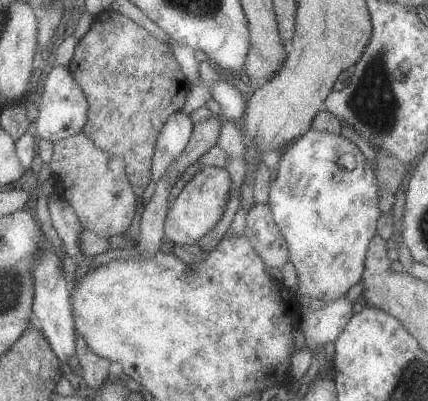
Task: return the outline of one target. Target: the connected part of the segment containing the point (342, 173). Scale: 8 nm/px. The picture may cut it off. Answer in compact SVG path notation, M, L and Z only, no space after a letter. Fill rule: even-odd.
M308 130L283 152L270 188L269 206L289 249L289 262L296 267L300 289L296 295L334 302L358 284L365 270L370 240L377 234L381 216L380 188L375 171L360 148L342 134Z

